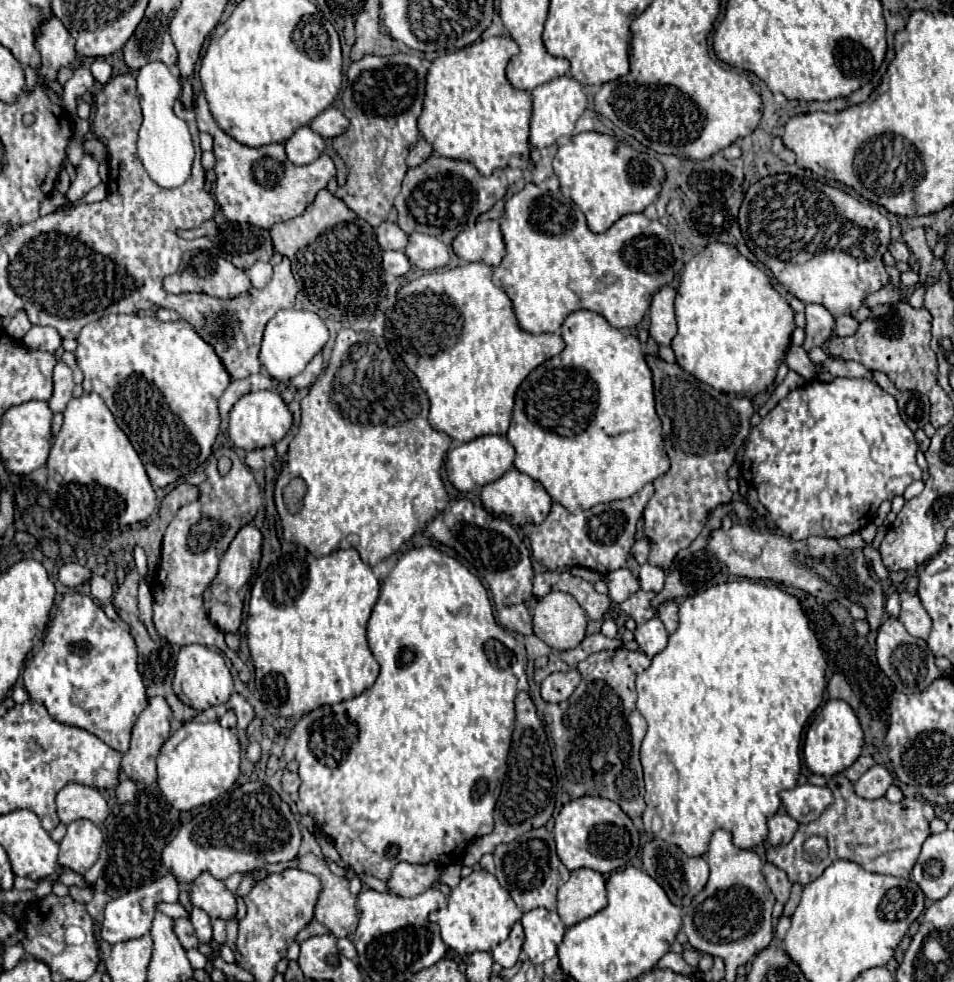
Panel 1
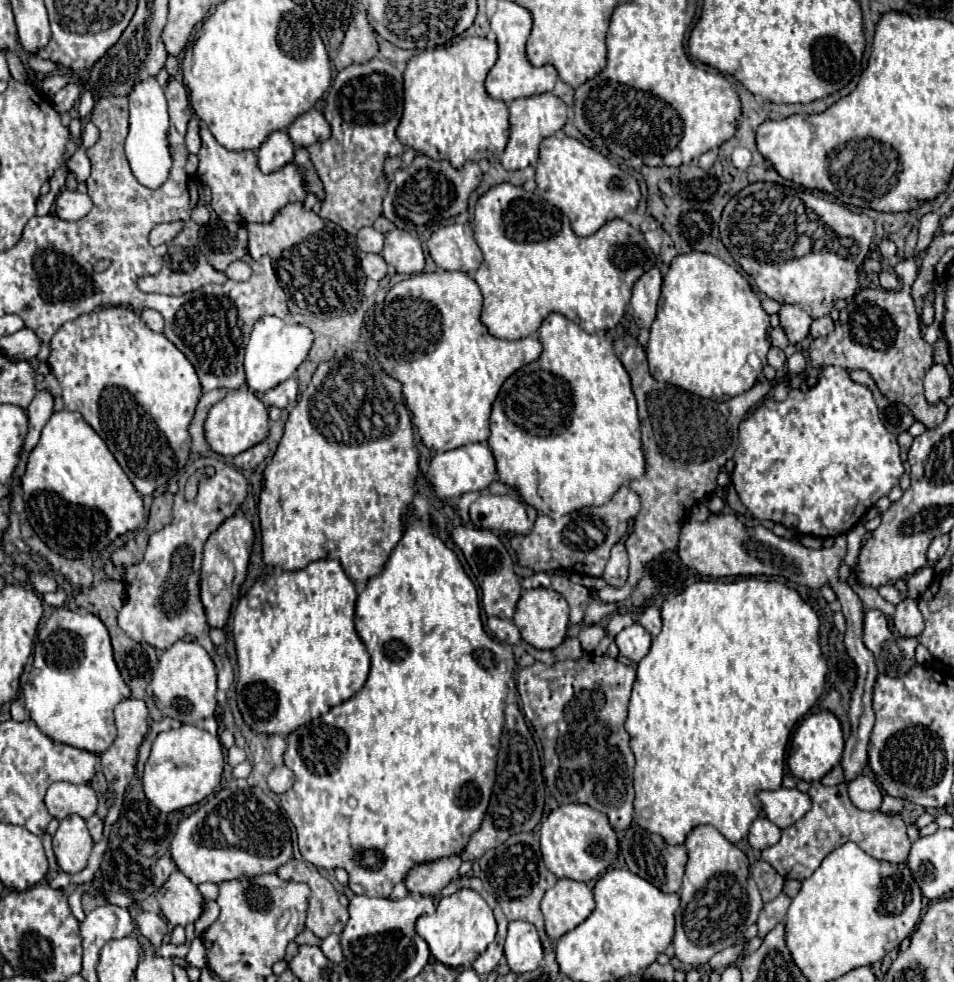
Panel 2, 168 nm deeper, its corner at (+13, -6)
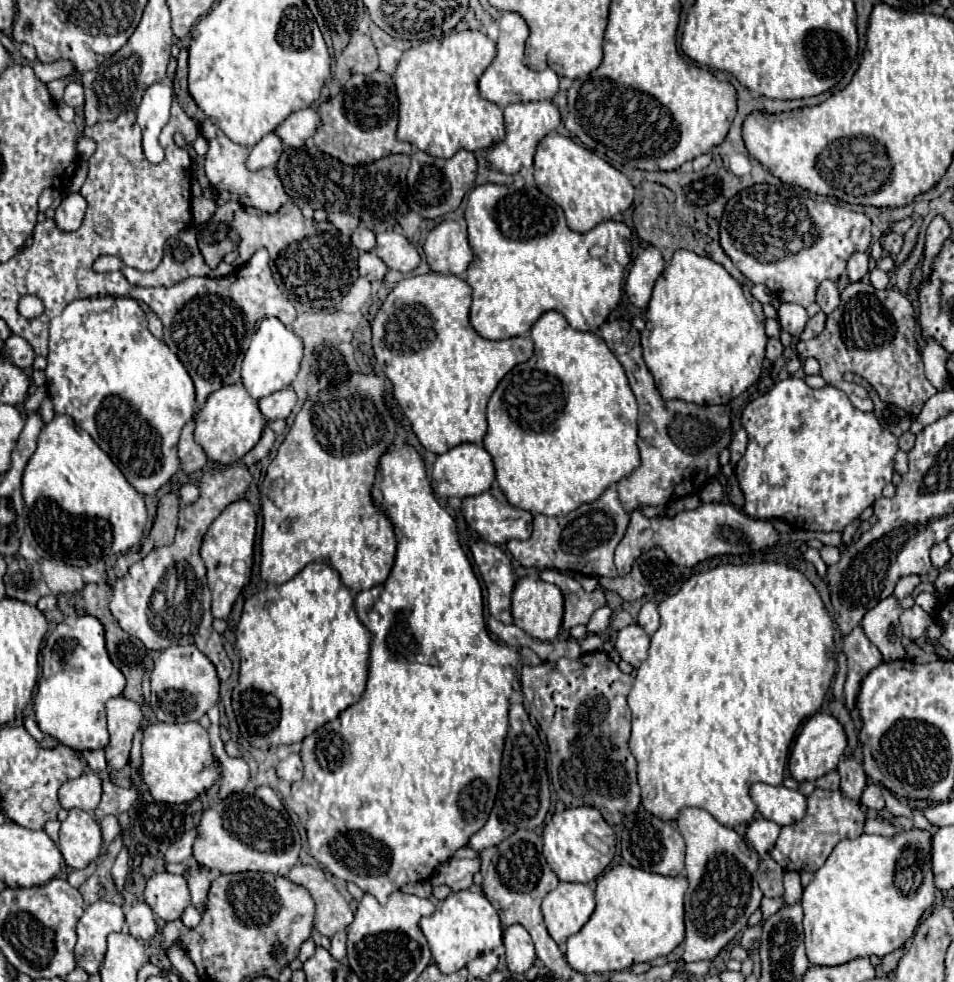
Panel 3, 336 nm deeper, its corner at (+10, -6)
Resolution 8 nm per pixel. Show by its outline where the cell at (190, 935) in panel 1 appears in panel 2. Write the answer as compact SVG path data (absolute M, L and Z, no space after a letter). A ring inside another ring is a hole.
M138 911L134 915L134 923L136 923L140 935L146 937L154 947L160 947L162 945L164 935L168 933L168 927L166 927L166 921L158 913Z

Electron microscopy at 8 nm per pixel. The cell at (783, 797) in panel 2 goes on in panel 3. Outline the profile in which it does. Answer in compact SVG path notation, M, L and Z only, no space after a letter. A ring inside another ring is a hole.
M755 783L749 795L755 801L759 813L769 821L779 823L781 827L801 821L807 813L805 795L801 795L799 791L791 791L783 785L771 787L765 783Z

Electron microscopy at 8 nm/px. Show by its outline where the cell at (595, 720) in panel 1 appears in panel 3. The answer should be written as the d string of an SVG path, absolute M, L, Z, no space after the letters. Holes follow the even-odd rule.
M605 651L583 653L577 659L563 657L537 667L525 665L521 671L523 695L529 709L535 709L539 729L547 737L551 781L557 797L567 807L597 807L609 825L623 823L641 801L637 763L629 751L631 711L625 699L631 685L633 675L623 673Z

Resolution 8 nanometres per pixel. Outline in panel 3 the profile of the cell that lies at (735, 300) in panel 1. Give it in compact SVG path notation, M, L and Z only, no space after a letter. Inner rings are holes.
M675 251L669 269L665 269L655 283L645 321L647 327L641 333L643 359L655 377L655 385L663 399L683 399L697 405L721 405L745 393L759 379L769 339L765 335L763 307L737 279L725 271L723 265L713 259L701 257L693 251Z

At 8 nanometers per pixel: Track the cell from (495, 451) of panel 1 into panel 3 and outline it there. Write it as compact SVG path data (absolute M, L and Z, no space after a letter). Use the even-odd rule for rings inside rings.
M461 443L453 449L449 449L443 455L437 455L437 461L433 463L431 473L431 487L441 497L471 497L487 491L491 483L495 481L495 465L493 457L487 453L485 447L479 447L475 443Z

